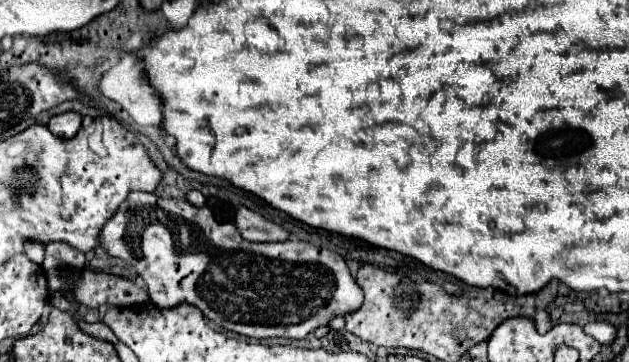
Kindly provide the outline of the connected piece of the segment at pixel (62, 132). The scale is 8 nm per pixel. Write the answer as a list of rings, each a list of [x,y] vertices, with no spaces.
[[[68,111],[68,113],[60,113],[60,115],[50,117],[48,129],[50,129],[56,137],[70,139],[72,135],[78,133],[80,123],[82,123],[82,117],[80,117],[78,113],[74,113],[74,111]]]

